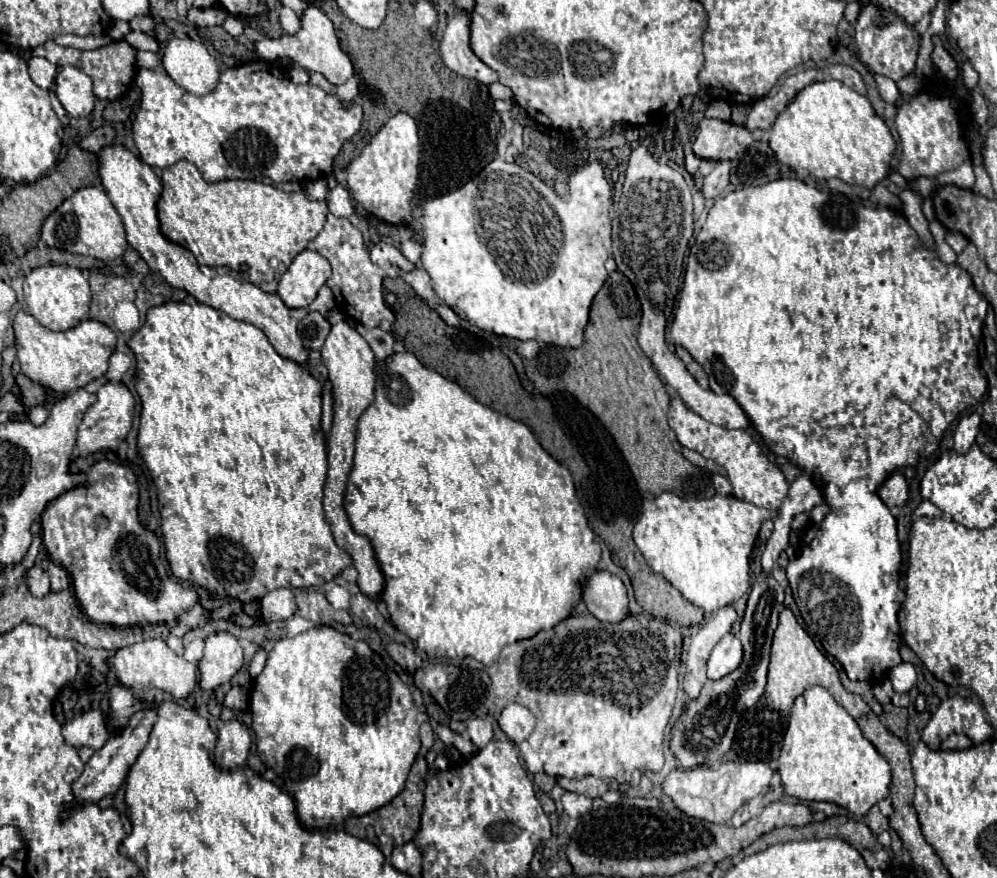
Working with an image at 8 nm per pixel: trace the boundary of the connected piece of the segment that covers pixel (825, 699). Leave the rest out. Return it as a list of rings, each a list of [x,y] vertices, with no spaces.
[[[820,685],[806,689],[796,701],[790,711],[790,723],[788,731],[784,735],[782,753],[778,759],[780,767],[778,773],[782,777],[784,791],[792,797],[798,797],[802,801],[826,801],[836,803],[856,817],[864,817],[876,803],[886,799],[890,795],[890,781],[892,771],[888,761],[878,753],[878,749],[862,735],[858,723],[854,717],[834,701],[834,697]]]

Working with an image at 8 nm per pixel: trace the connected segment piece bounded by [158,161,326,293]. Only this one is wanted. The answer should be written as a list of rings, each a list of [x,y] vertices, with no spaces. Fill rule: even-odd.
[[[188,161],[164,169],[162,187],[158,201],[162,233],[188,247],[202,265],[228,267],[266,293],[276,293],[280,275],[326,223],[326,211],[318,201],[310,201],[306,191],[284,193],[272,185],[242,179],[208,183]]]

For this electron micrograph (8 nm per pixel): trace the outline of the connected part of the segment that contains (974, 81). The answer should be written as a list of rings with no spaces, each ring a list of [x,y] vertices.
[[[964,61],[962,63],[962,67],[960,67],[960,71],[962,71],[962,79],[964,79],[964,85],[968,87],[968,89],[974,89],[976,85],[978,85],[978,71],[968,63],[968,61]]]

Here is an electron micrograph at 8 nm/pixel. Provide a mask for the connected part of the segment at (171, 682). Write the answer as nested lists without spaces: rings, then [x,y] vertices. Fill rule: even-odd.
[[[148,639],[142,643],[134,643],[132,647],[118,649],[112,659],[108,659],[108,667],[116,673],[118,681],[124,687],[142,691],[142,689],[162,689],[170,693],[174,699],[186,699],[194,693],[198,685],[198,667],[184,657],[176,655],[162,639]]]

